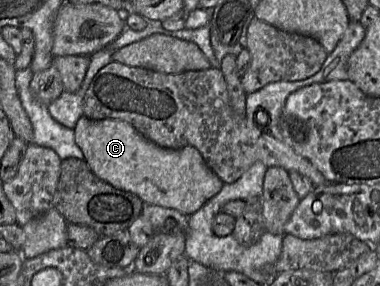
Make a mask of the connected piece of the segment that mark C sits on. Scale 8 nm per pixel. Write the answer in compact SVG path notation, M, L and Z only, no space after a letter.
M82 116L73 129L75 142L82 150L91 171L113 187L136 194L145 204L175 209L189 216L224 185L196 148L162 148L125 121L93 120Z

